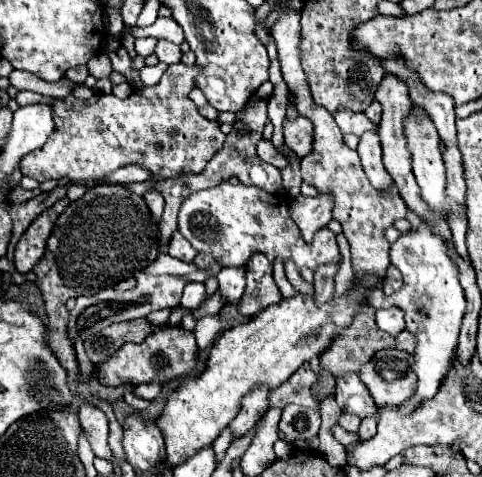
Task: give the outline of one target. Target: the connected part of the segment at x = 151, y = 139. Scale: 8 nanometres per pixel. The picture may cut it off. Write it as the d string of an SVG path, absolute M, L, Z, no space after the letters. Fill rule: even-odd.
M178 62L168 66L156 86L136 90L124 100L114 94L96 94L88 100L78 100L70 94L52 100L54 132L44 148L22 158L22 176L38 182L66 178L72 184L96 186L106 174L128 164L140 164L162 178L174 178L182 172L202 172L210 158L224 146L226 136L218 122L206 120L188 98L198 74L198 64L188 66Z

